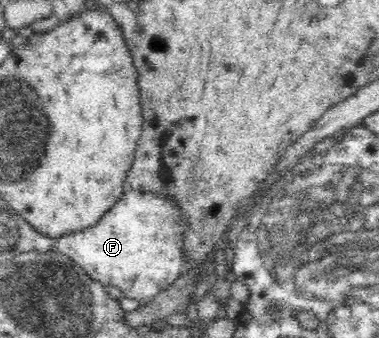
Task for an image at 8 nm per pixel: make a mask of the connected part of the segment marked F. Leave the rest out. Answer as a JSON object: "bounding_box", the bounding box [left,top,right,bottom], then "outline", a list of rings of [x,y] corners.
{"bounding_box":[54,189,188,304],"outline":[[[127,189],[95,224],[54,239],[54,246],[56,250],[82,267],[94,281],[104,287],[118,287],[126,297],[145,304],[168,289],[182,272],[188,271],[188,267],[185,267],[183,263],[183,257],[186,256],[183,255],[182,249],[184,231],[186,231],[185,223],[183,223],[181,211],[173,201],[153,193],[140,193]]]}

